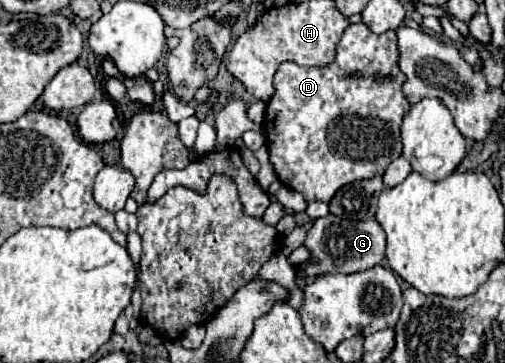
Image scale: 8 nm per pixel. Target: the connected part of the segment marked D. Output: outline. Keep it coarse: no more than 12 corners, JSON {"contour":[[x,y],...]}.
{"contour":[[348,25],[282,63],[262,131],[282,185],[330,201],[402,155],[396,33]]}

